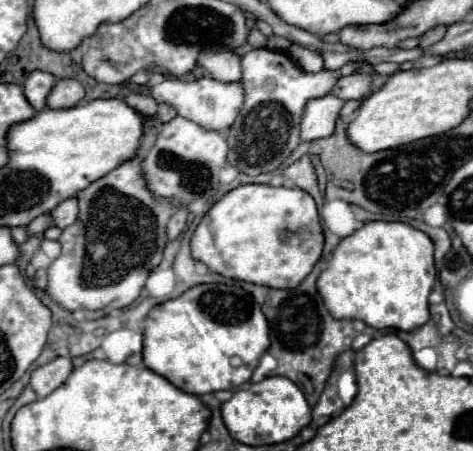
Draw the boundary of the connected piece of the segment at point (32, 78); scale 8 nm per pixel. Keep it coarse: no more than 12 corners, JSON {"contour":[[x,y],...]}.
{"contour":[[35,70],[25,80],[25,98],[41,112],[57,78]]}

